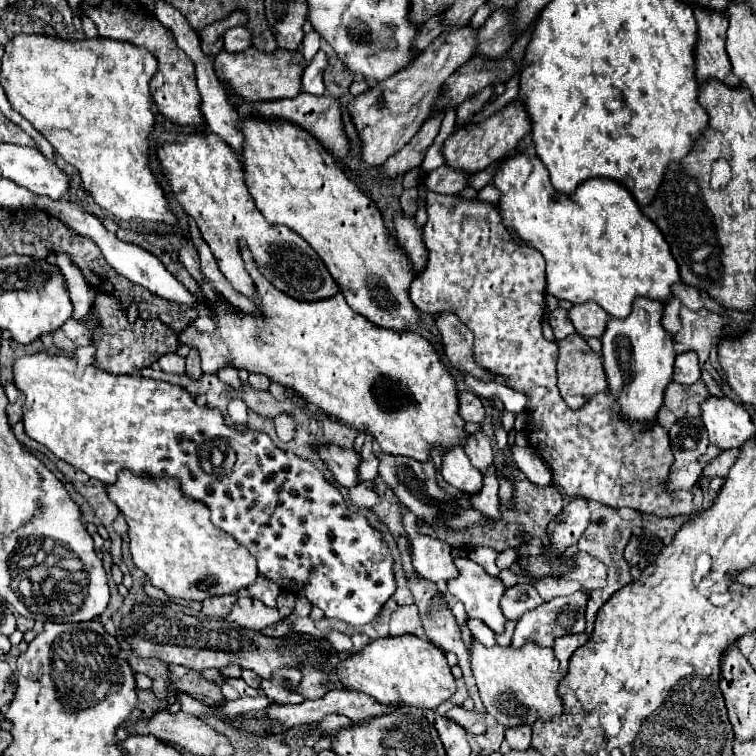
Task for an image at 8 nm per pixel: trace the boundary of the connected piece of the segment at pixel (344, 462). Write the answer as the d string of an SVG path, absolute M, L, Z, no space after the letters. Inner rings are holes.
M336 444L318 446L316 450L340 486L350 488L358 484L358 454L354 450L340 448Z

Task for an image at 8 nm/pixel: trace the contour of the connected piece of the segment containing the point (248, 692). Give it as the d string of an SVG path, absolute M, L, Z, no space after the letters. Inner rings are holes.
M228 678L226 684L230 684L232 688L236 688L240 696L256 696L256 694L258 694L258 692L256 692L254 688L250 688L242 678L236 678L236 680L234 680L234 678Z

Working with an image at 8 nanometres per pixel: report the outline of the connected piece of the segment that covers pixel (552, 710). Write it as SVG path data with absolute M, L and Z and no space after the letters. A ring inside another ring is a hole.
M472 638L470 668L476 678L476 686L486 714L490 714L496 722L500 722L506 728L534 724L538 718L548 720L562 712L562 702L556 690L562 680L562 674L558 668L558 660L552 654L552 648L542 648L532 642L520 648L486 648Z

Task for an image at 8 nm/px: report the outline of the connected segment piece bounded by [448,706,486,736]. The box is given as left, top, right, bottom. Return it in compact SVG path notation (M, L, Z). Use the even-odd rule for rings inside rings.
M454 706L448 712L448 718L454 718L458 724L462 724L468 730L468 734L472 734L472 736L486 732L486 720L484 720L484 716L480 716L474 710L466 710L462 706Z

